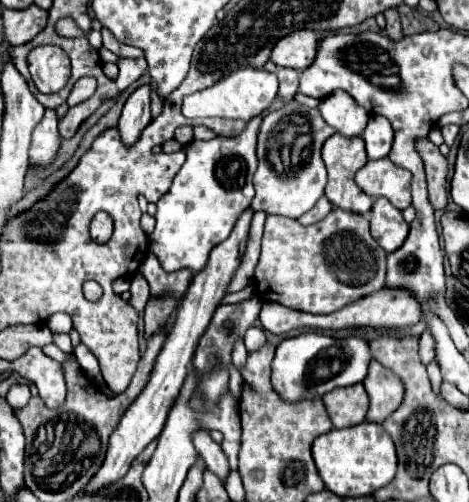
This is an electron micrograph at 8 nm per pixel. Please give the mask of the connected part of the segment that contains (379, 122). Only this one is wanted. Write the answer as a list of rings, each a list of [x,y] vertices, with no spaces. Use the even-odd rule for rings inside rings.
[[[370,115],[368,127],[362,137],[366,141],[368,159],[382,159],[390,153],[392,147],[392,125],[380,115]]]

